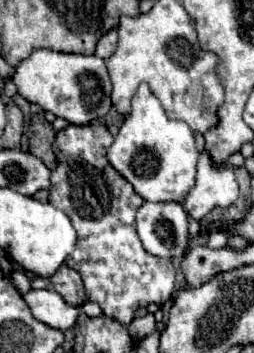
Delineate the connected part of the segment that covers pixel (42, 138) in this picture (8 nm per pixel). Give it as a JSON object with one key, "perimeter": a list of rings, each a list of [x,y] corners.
{"perimeter":[[[32,105],[28,145],[30,145],[30,153],[40,157],[48,169],[56,167],[56,157],[54,157],[54,151],[52,151],[54,133],[56,131],[52,129],[52,125],[44,119],[44,111],[38,105]]]}

